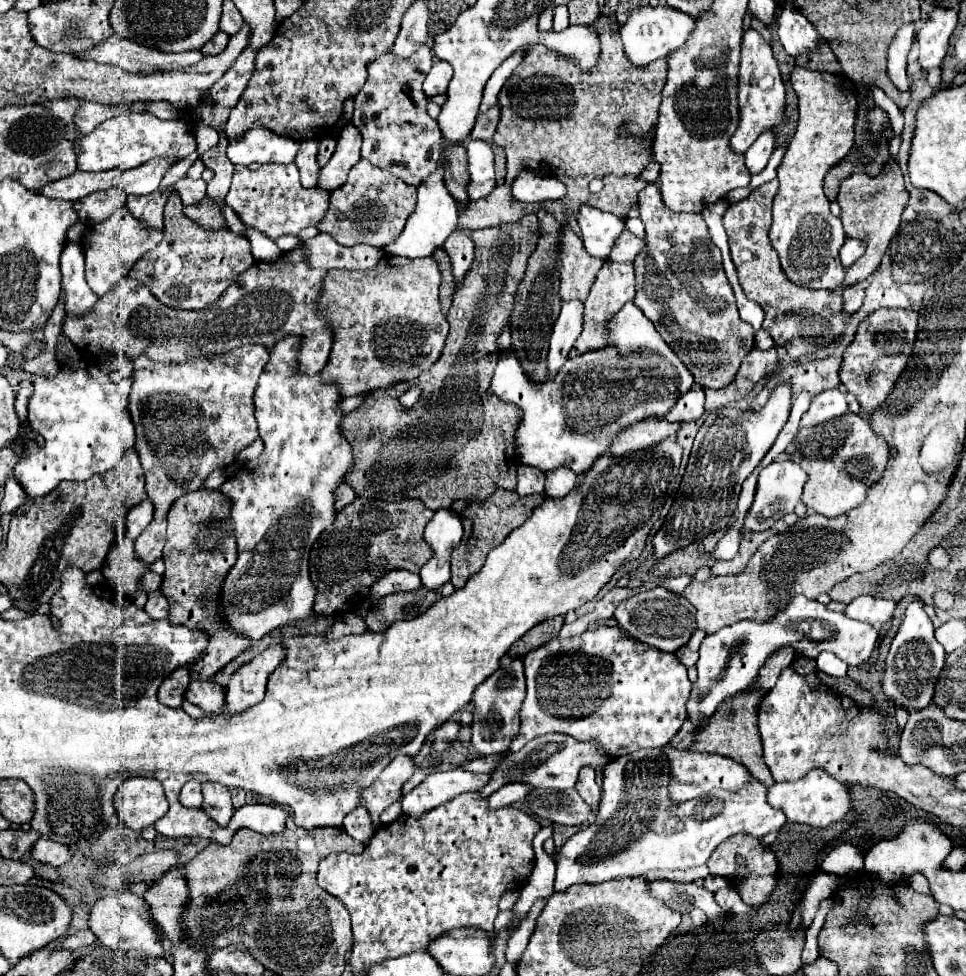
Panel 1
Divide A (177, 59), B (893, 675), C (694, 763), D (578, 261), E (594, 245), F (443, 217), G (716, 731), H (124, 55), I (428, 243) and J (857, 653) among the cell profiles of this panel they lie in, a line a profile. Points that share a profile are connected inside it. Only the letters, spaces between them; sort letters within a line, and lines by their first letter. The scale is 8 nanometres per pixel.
A H
B
C
D
E
F I
G
J

